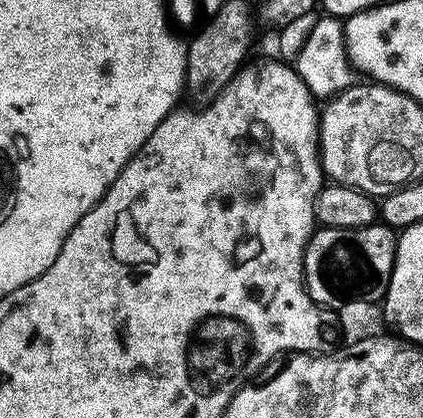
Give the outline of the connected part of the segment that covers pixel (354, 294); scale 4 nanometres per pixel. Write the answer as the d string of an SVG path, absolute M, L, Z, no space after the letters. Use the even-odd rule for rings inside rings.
M385 225L319 226L306 242L306 253L302 256L306 292L326 309L339 309L352 301L378 303L385 300L394 268L395 246L395 232Z

